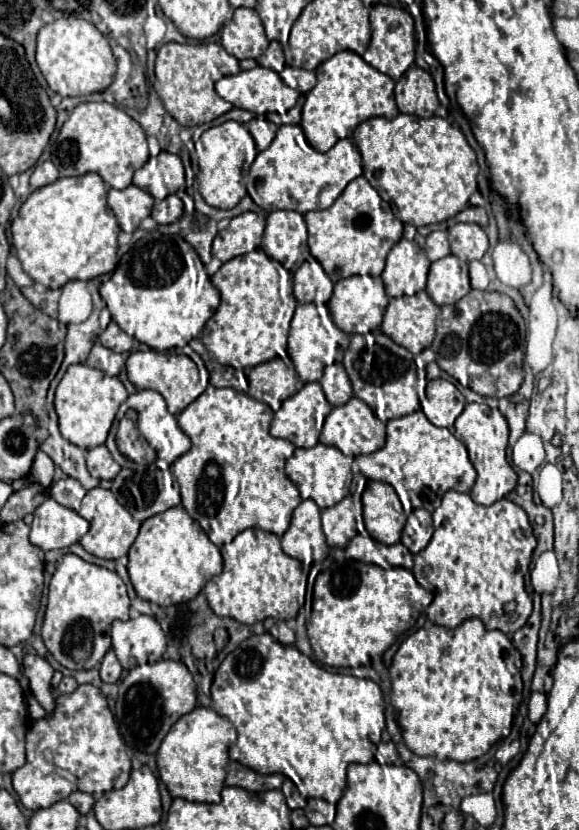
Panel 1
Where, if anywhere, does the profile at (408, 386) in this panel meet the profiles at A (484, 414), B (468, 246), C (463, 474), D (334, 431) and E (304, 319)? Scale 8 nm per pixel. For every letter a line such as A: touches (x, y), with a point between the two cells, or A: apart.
A: apart
B: apart
C: touches (403, 416)
D: touches (370, 408)
E: touches (346, 349)

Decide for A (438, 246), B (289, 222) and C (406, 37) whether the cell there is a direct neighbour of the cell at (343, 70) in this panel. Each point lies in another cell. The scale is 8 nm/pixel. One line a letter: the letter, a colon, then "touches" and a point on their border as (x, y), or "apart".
A: apart
B: apart
C: touches (378, 69)

